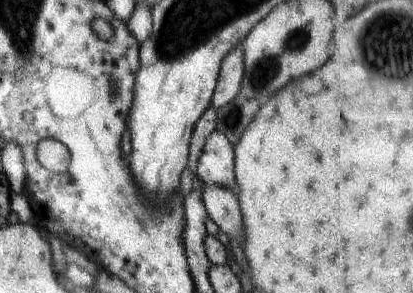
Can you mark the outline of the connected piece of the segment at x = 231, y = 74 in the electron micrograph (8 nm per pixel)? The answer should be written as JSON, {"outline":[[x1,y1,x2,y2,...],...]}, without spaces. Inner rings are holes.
{"outline":[[235,47,221,63,221,71,212,97,213,109,218,111,240,94,244,73,243,49]]}

